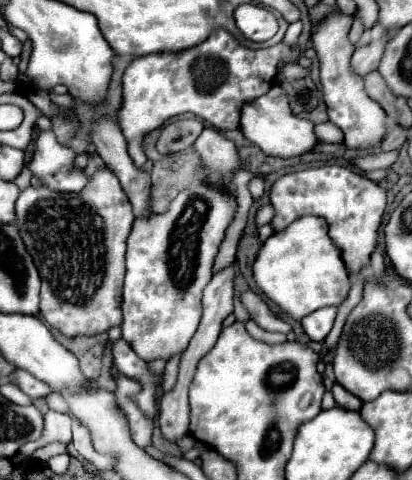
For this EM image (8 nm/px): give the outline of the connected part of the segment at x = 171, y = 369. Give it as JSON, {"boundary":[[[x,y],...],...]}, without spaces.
{"boundary":[[[173,356],[173,358],[167,362],[165,372],[163,372],[163,374],[165,374],[165,376],[163,376],[163,384],[161,384],[163,394],[167,394],[167,392],[173,390],[175,382],[177,382],[177,366],[179,366],[179,356]]]}

